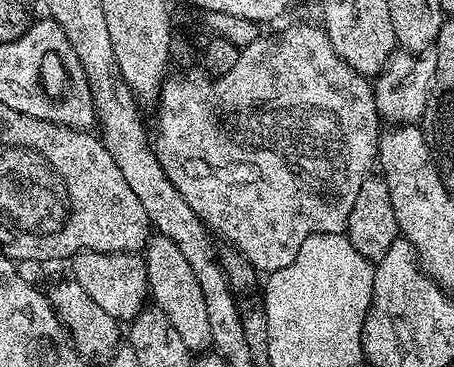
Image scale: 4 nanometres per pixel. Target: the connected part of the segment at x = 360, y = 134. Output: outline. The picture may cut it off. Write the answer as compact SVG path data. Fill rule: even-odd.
M301 23L298 27L289 27L286 31L279 32L278 35L268 35L241 48L239 61L235 61L235 66L222 75L210 77L201 69L181 69L178 70L181 71L178 75L170 74L161 84L159 102L155 107L157 136L153 135L151 139L153 152L157 155L163 173L167 173L175 189L179 189L179 193L188 201L191 209L195 209L195 213L209 231L218 231L227 242L233 243L232 250L236 254L243 256L254 269L262 273L278 271L291 265L307 237L340 235L348 228L351 205L355 205L359 188L369 178L377 163L377 141L383 130L383 120L377 113L373 96L373 83L366 76L355 73L355 69L351 69L351 65L347 65L347 61L343 61L343 57L339 57L335 49L331 49L329 35L324 29Z

